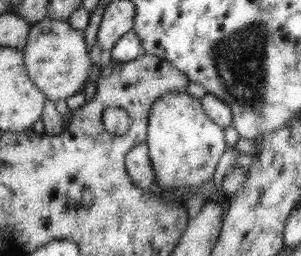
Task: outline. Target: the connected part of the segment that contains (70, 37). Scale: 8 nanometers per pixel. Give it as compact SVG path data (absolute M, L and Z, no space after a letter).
M47 16L30 25L27 42L22 48L26 56L26 68L30 78L47 100L67 99L79 92L81 84L89 76L91 58L87 54L84 32L77 32L67 21Z

